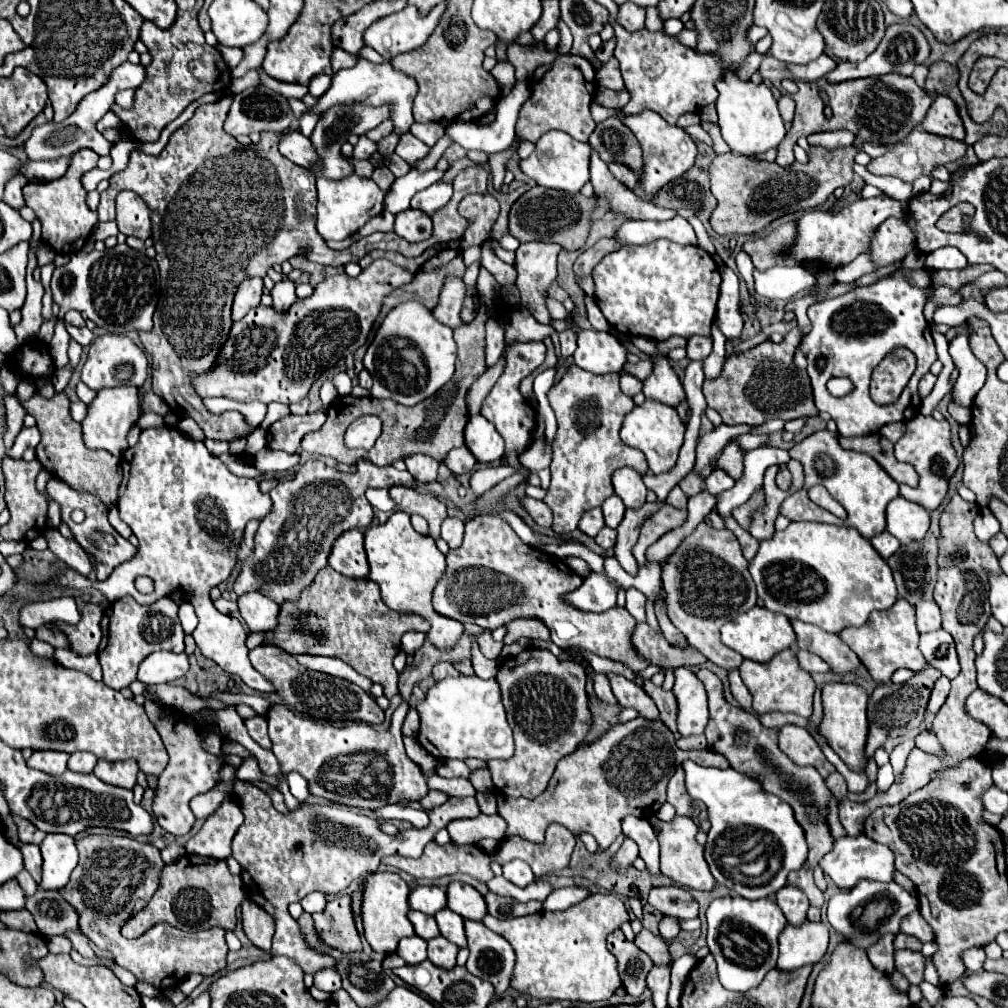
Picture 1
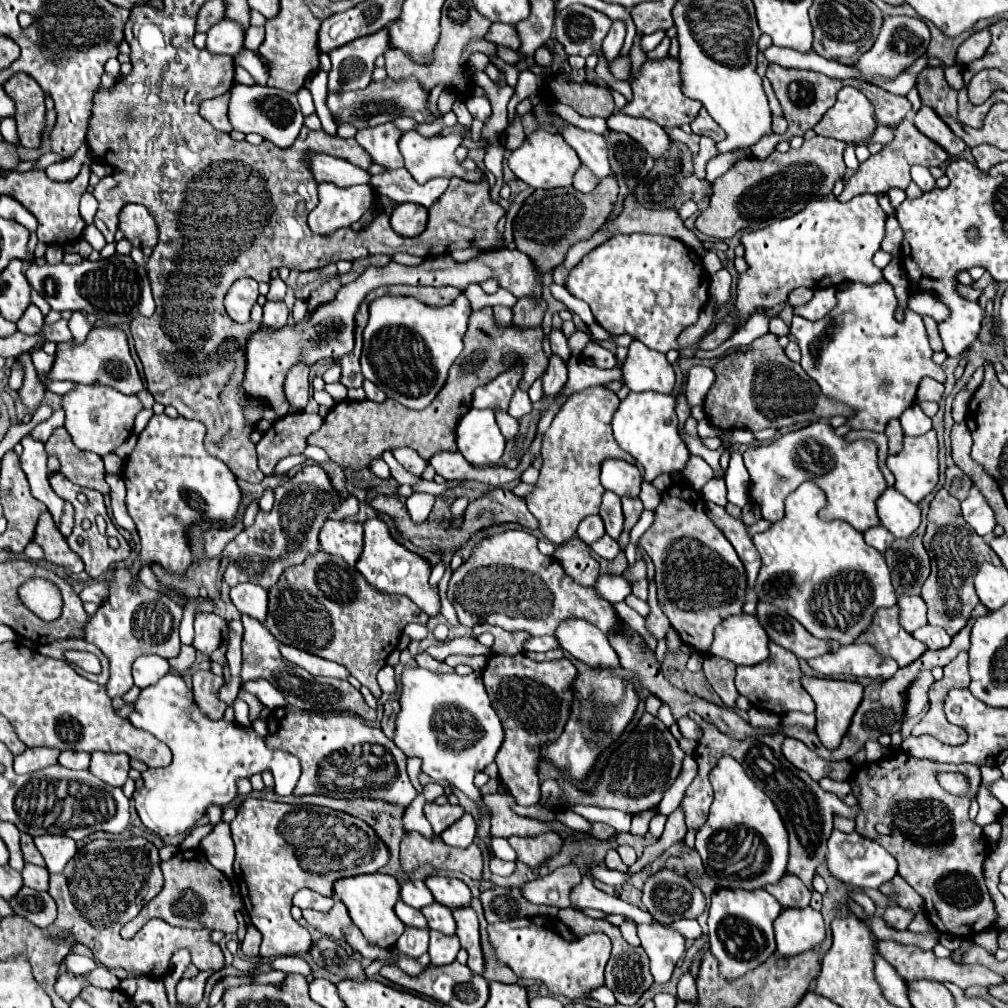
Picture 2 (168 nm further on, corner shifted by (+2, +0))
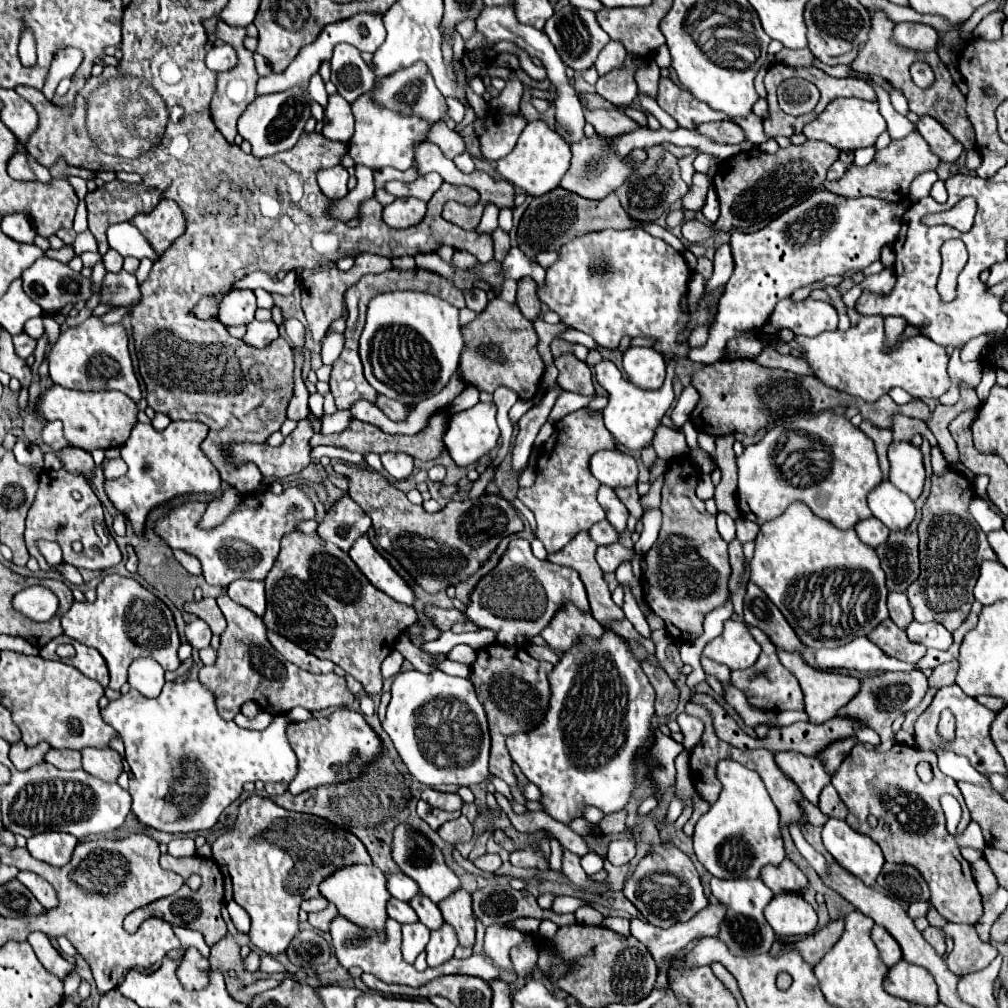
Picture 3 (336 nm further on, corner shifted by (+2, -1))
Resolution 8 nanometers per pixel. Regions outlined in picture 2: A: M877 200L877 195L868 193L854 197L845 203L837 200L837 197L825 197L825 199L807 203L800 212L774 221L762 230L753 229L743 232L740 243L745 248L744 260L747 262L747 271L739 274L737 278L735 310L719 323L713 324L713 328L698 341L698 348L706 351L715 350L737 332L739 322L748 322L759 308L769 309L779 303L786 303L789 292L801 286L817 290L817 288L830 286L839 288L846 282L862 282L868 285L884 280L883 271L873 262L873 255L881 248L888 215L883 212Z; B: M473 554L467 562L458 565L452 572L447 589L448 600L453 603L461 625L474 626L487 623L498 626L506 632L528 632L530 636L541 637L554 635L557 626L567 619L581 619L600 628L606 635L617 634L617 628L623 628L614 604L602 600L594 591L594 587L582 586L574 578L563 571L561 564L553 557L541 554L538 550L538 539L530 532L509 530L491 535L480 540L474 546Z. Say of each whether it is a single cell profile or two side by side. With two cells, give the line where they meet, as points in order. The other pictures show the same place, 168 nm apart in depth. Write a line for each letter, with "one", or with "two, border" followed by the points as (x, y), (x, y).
A: one
B: one

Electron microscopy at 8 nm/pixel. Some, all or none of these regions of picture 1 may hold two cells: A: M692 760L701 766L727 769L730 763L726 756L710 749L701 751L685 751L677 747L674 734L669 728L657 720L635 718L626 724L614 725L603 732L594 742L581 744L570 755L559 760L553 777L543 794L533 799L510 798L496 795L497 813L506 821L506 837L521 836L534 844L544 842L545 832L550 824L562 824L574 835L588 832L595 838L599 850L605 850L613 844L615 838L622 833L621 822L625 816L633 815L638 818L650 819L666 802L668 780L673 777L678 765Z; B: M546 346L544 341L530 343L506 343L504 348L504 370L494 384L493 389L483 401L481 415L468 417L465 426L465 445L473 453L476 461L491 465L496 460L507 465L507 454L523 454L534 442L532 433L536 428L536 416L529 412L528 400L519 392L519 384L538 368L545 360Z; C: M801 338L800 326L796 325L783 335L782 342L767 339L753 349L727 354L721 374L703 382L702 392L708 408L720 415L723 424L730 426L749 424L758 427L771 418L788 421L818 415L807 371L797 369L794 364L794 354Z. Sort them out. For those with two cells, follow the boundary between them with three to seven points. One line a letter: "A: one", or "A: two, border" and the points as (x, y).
A: one
B: two, border (481, 415), (494, 426), (504, 440), (505, 449), (502, 458)
C: one

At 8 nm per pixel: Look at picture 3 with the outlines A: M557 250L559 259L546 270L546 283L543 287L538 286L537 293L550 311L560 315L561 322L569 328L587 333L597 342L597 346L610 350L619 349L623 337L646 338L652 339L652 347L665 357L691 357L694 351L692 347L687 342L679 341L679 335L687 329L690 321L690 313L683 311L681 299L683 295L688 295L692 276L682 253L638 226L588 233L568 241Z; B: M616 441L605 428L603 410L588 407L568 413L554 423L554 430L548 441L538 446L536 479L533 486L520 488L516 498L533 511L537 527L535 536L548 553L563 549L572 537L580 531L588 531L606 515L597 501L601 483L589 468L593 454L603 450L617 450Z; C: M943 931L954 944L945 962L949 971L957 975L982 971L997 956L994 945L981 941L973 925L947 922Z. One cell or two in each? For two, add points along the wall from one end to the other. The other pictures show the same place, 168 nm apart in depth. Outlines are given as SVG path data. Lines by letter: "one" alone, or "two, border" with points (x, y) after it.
A: one
B: one
C: one

